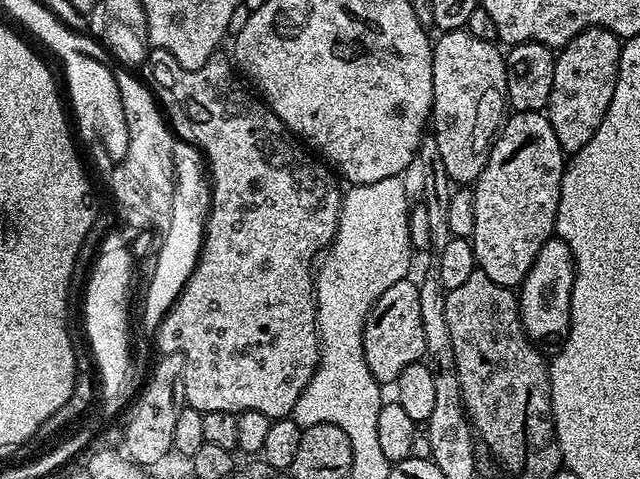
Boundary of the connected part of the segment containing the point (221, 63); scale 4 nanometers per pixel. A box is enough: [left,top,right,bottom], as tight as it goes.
[142,48,342,420]

